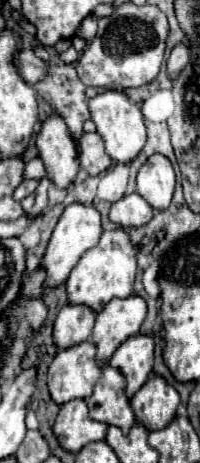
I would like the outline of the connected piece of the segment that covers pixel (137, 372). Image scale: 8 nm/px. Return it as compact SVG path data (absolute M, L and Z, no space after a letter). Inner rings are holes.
M137 334L127 338L111 356L109 364L119 368L127 378L127 396L131 398L153 370L155 338L151 334Z

